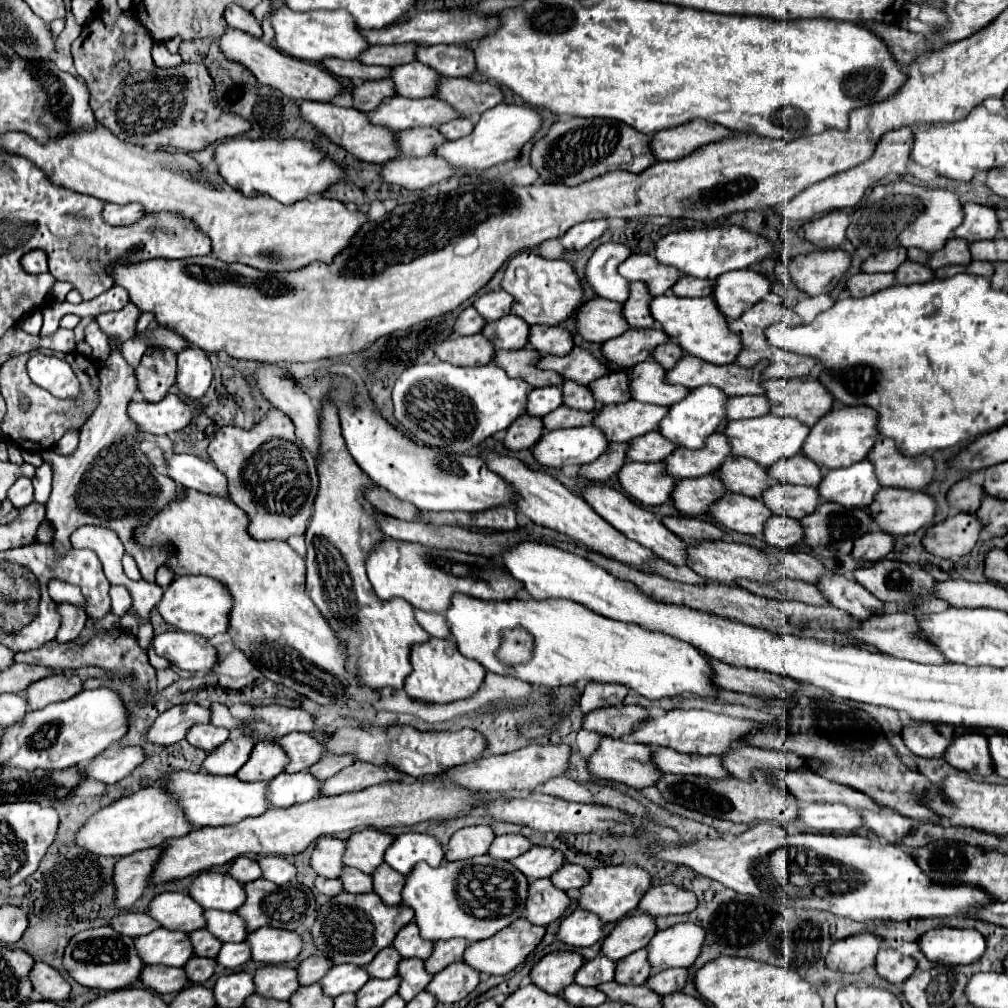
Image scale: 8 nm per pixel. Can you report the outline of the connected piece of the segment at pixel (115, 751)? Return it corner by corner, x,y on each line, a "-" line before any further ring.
114,744
84,766
82,778
84,780
98,780
104,784
116,784
118,780
126,778
144,758
146,756
144,756
142,748
136,748
136,746
118,748

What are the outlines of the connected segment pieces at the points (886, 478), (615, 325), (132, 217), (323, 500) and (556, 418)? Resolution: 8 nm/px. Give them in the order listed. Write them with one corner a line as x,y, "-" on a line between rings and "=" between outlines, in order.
880,438
868,460
876,468
876,476
880,478
882,486
898,486
908,490
922,490
934,478
936,464
930,456
904,456
898,452
894,440
=
594,298
578,310
578,332
588,342
606,342
628,330
622,314
622,304
612,300
=
106,204
102,216
104,216
104,222
110,226
128,226
142,218
142,206
140,204
126,204
126,206
=
324,404
322,408
322,432
320,432
320,444
322,444
322,460
318,464
318,474
320,474
320,490
314,502
314,514
312,522
306,530
306,546
308,546
308,556
306,556
306,590
316,608
322,612
322,616
328,620
330,628
336,632
336,638
340,642
340,650
346,658
346,670
356,678
356,682
362,688
372,688
372,690
382,690
382,688
392,688
392,690
402,690
406,676
412,672
410,664
410,652
414,644
424,644
430,640
430,634
420,628
420,624
414,620
414,608
406,604
406,600
380,600
376,592
372,590
372,584
366,578
366,568
364,568
364,558
366,552
384,538
384,534
378,530
376,520
370,516
372,514
372,504
368,504
362,496
362,490
372,484
356,464
352,464
352,456
344,444
342,432
340,432
340,420
338,412
332,404
=
560,406
554,412
550,412
548,416
542,418
544,428
546,430
558,430
558,428
574,428
574,426
586,426
592,424
596,418
598,410
592,412
580,412
576,408
568,408
568,406

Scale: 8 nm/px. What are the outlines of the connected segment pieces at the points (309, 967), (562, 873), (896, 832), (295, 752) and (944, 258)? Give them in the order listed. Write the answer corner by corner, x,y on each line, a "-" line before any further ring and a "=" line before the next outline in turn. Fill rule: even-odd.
316,954
306,958
300,966
298,966
298,974
300,974
300,984
308,986
308,984
316,984
324,978
324,972
328,972
328,968
332,966
332,962
324,956
324,954
=
564,864
560,870
556,870
550,878
556,888
562,888
562,890
570,890
570,888
582,888
584,884
588,884
590,880
590,872
578,864
=
880,808
876,812
860,810
860,814
864,820
864,826
874,830
888,844
898,844
910,832
910,828
916,826
916,820
900,816
898,812
894,812
890,808
=
290,732
274,740
290,758
286,772
304,772
322,758
324,746
306,732
=
950,238
946,242
946,246
938,252
924,252
924,250
918,250
918,248
910,248
910,260
916,260
932,270
938,270
942,266
948,266
948,264
970,264
972,262
972,256
970,256
970,244
966,240
958,240
958,238

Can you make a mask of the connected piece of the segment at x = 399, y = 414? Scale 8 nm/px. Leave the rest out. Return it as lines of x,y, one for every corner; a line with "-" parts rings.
448,362
416,364
406,368
394,384
394,416
398,428
414,442
420,440
444,452
464,454
520,418
526,412
530,390
532,386
510,378
496,364
476,368
452,366

